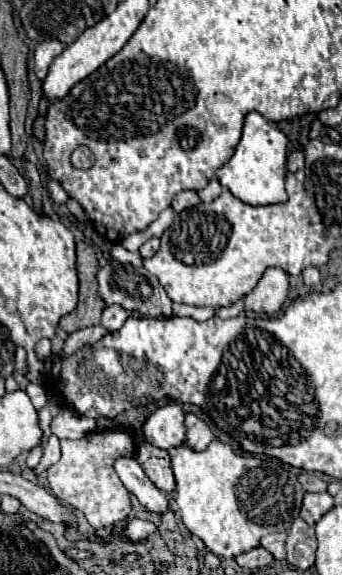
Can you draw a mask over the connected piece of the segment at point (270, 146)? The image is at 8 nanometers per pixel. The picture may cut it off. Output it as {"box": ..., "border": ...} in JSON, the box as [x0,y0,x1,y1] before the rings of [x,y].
{"box":[216,112,288,206],"border":[[[250,112],[244,122],[244,132],[234,148],[232,158],[216,170],[216,176],[224,188],[228,188],[236,198],[250,206],[270,206],[284,202],[284,174],[286,174],[286,152],[288,152],[288,138],[282,130],[270,124],[262,114]]]}

